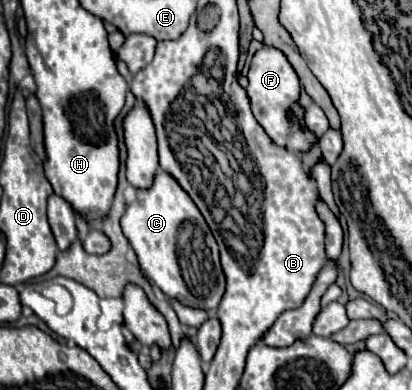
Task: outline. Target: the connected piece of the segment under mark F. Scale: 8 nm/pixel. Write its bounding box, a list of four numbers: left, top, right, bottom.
[248,47,316,151]

